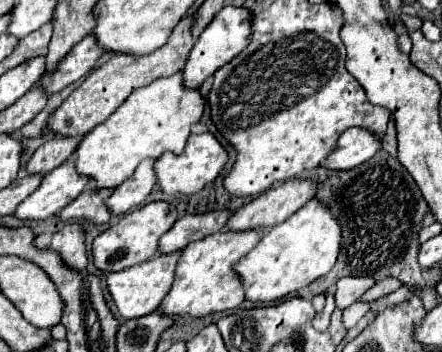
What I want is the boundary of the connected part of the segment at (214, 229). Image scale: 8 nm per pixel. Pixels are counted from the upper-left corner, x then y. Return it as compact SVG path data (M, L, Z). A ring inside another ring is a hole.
M208 211L208 213L196 213L196 215L184 215L174 223L174 227L162 235L160 239L160 253L172 253L178 249L184 249L188 243L204 239L206 235L218 233L226 227L230 215L234 211Z

